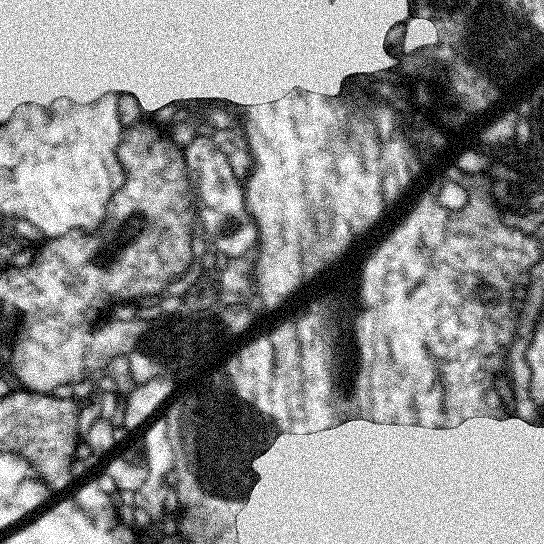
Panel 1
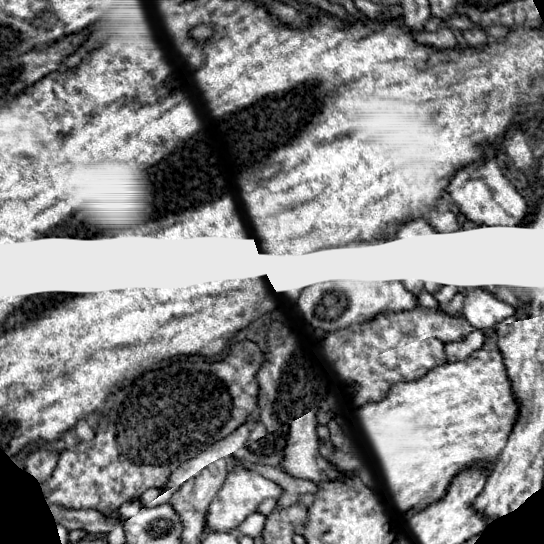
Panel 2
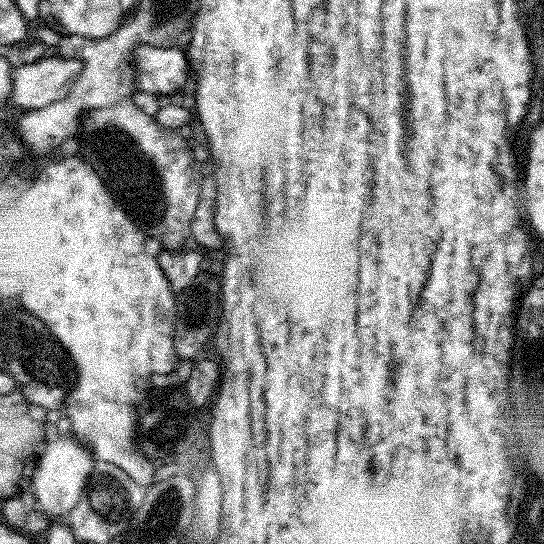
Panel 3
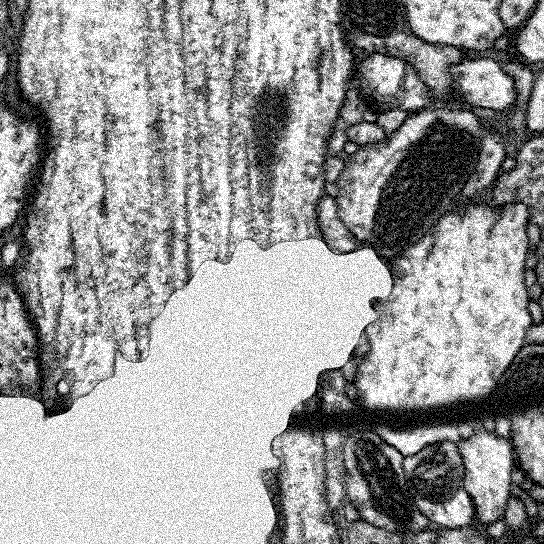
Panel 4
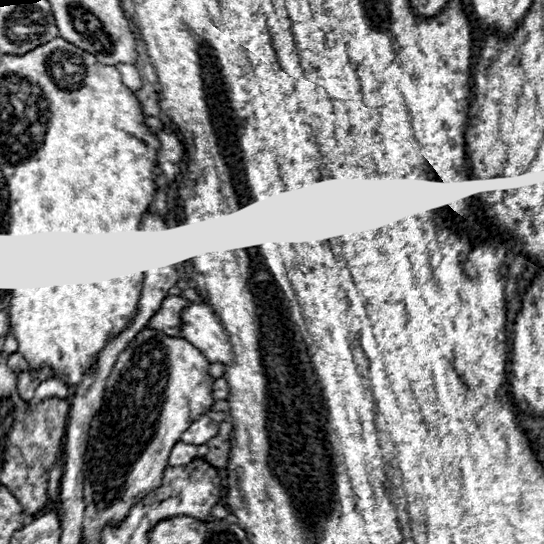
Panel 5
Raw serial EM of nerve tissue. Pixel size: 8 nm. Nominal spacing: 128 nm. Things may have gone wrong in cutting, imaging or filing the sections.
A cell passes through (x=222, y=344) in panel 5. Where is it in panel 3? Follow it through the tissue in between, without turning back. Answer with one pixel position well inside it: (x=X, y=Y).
(x=204, y=222)

